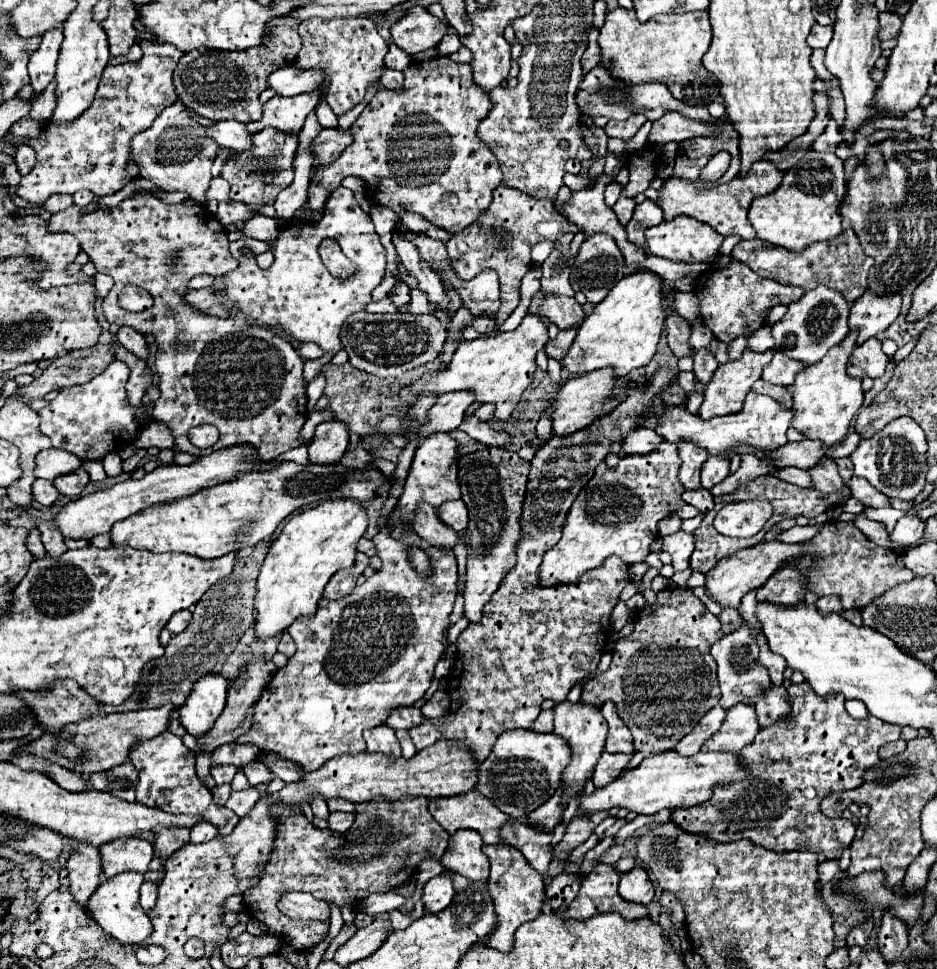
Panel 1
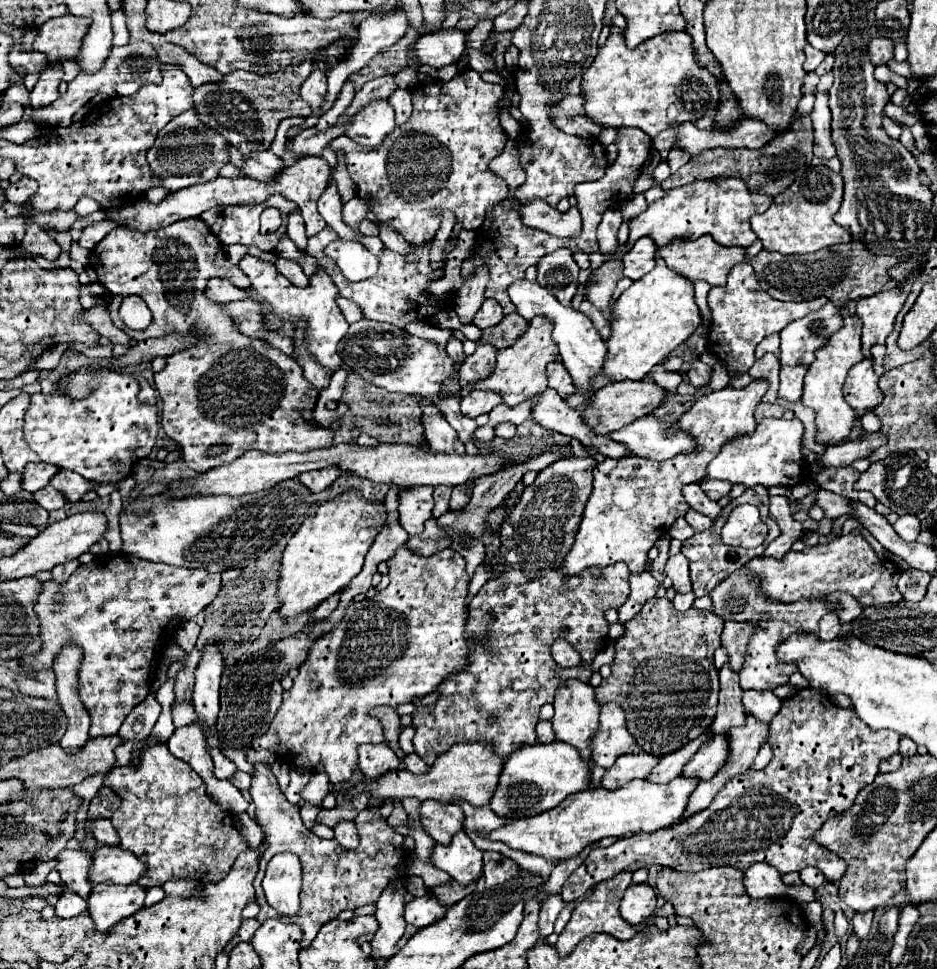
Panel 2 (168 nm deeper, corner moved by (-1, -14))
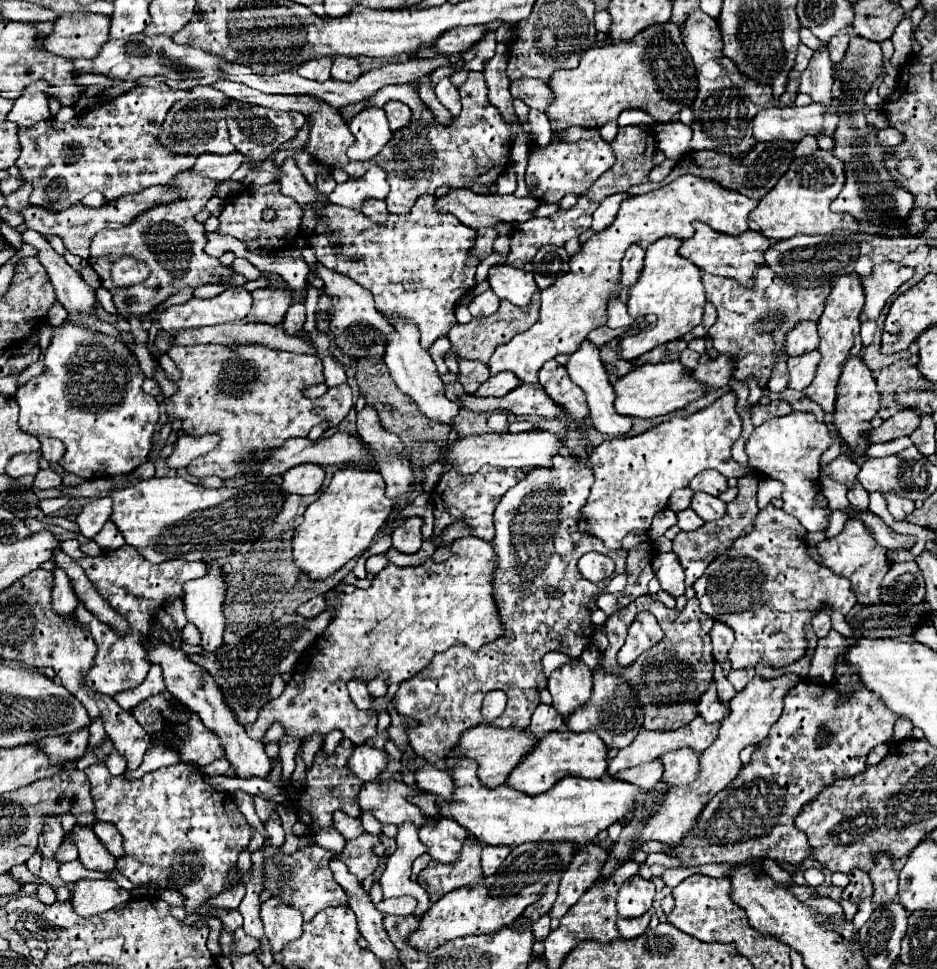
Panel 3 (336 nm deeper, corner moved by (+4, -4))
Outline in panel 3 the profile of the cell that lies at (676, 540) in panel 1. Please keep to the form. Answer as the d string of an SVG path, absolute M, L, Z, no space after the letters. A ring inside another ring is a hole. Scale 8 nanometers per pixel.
M658 552L652 560L652 568L654 568L654 574L664 592L668 592L674 598L684 594L684 588L686 588L684 574L682 574L682 566L674 552L668 552L668 554Z

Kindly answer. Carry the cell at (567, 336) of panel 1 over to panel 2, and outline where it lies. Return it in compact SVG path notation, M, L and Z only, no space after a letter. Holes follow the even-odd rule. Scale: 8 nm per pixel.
M559 360L549 362L547 364L547 378L549 378L549 386L555 388L561 398L565 398L567 394L573 394L575 392L573 380L567 374L567 368L563 366L563 362L559 362Z

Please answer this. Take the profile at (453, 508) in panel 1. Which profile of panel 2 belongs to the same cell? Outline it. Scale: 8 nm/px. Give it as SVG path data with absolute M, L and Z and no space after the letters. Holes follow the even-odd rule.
M435 518L427 520L423 536L413 536L407 540L407 546L413 552L421 552L421 556L431 556L439 550L449 548L453 542L451 534L447 534L447 530L443 526L439 526L439 522Z

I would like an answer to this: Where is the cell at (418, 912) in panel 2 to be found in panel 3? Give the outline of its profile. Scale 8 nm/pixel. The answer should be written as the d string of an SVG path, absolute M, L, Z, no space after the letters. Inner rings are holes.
M402 896L402 898L386 898L376 904L376 910L382 914L400 914L408 916L416 908L416 898L412 896Z

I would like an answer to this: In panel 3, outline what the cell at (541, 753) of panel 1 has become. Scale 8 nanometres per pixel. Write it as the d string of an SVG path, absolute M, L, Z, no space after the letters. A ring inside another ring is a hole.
M550 732L546 738L538 742L538 746L514 768L508 786L526 792L540 794L550 790L564 776L580 776L580 778L602 778L608 768L608 746L598 738L596 732Z

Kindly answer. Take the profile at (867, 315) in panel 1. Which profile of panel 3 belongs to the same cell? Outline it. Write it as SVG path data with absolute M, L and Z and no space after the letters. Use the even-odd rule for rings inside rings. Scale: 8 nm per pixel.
M886 262L886 264L876 264L872 270L870 278L862 280L864 292L866 292L866 304L860 314L860 322L866 320L878 320L880 310L888 302L888 298L914 274L914 268L896 264L896 262Z

